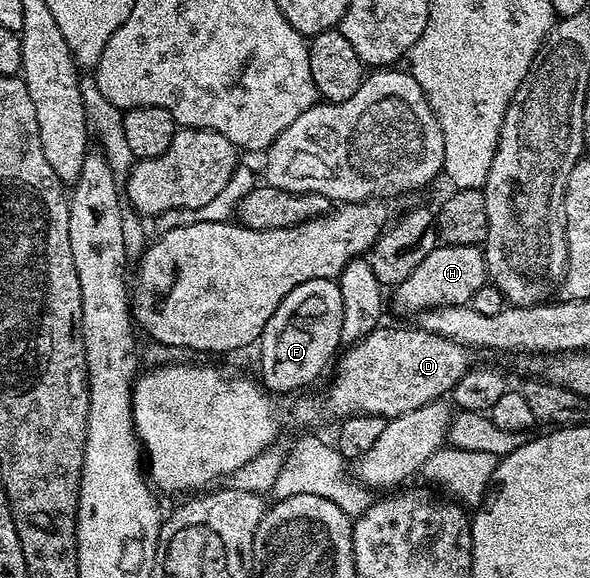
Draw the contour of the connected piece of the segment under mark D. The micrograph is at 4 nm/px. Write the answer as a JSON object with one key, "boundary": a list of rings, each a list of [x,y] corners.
{"boundary":[[[380,325],[372,333],[365,335],[357,343],[349,344],[341,352],[336,366],[333,368],[334,380],[326,387],[326,392],[319,399],[306,399],[302,403],[302,411],[319,419],[322,423],[333,424],[350,418],[351,415],[381,415],[383,419],[395,419],[404,413],[412,413],[412,409],[420,409],[420,405],[437,403],[443,397],[453,392],[456,381],[464,377],[464,373],[472,366],[471,348],[460,345],[448,337],[440,337],[436,333],[426,331],[424,328],[411,325],[411,327],[386,327]]]}

